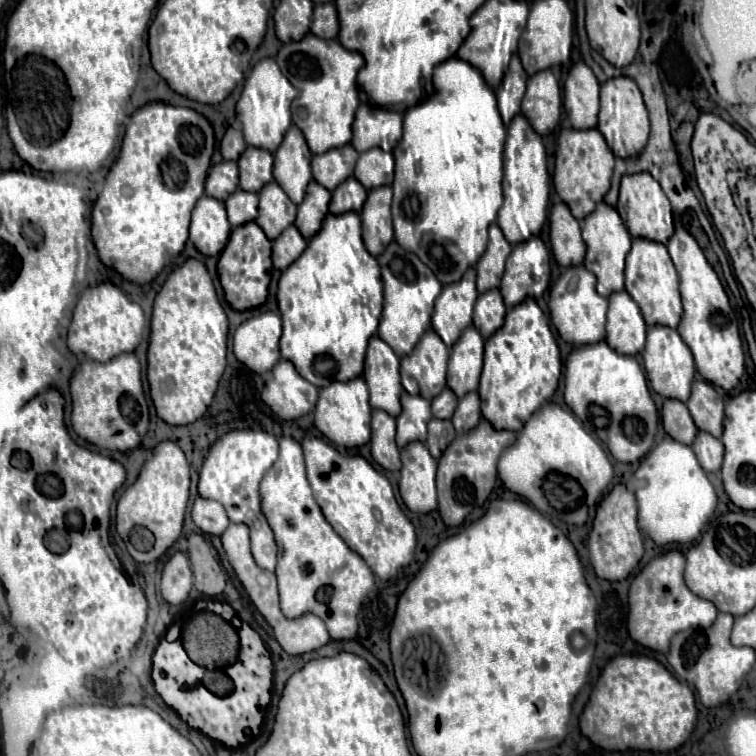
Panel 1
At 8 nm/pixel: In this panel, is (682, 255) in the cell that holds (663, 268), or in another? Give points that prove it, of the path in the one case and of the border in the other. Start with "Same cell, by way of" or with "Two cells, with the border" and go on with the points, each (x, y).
Two cells, with the border (666, 244), (673, 265), (675, 266), (675, 269), (677, 270), (679, 276), (679, 291), (682, 299), (683, 316), (681, 322), (679, 323), (678, 330)

